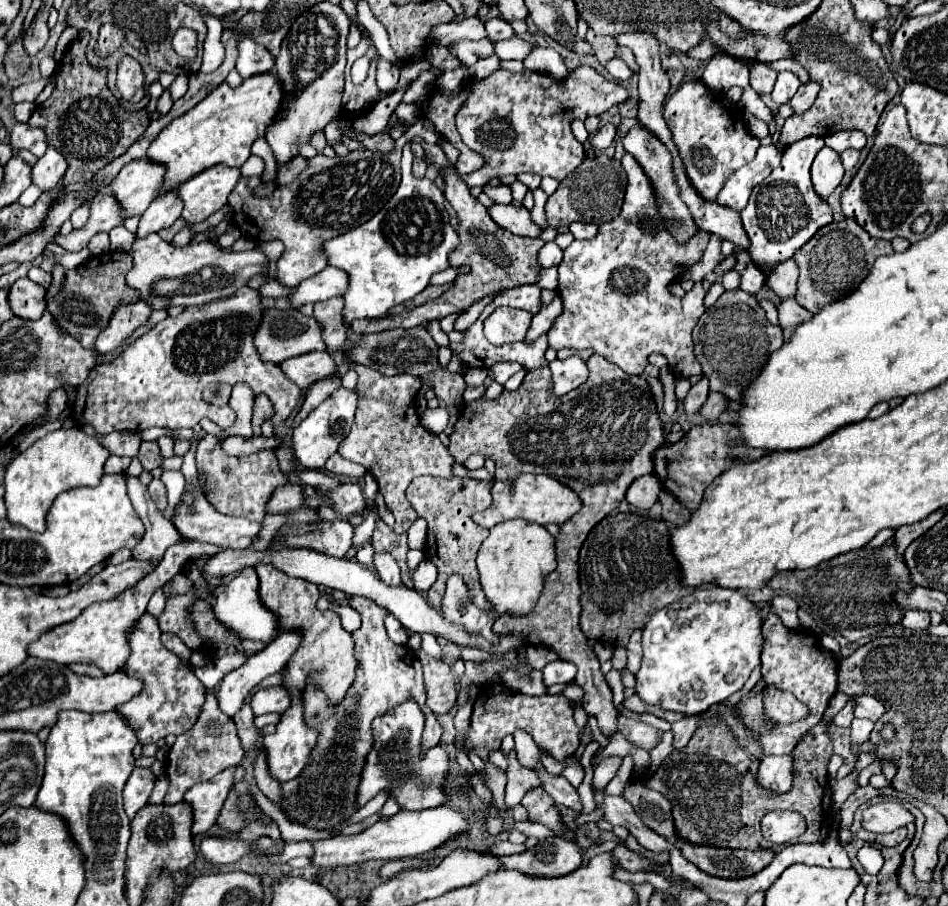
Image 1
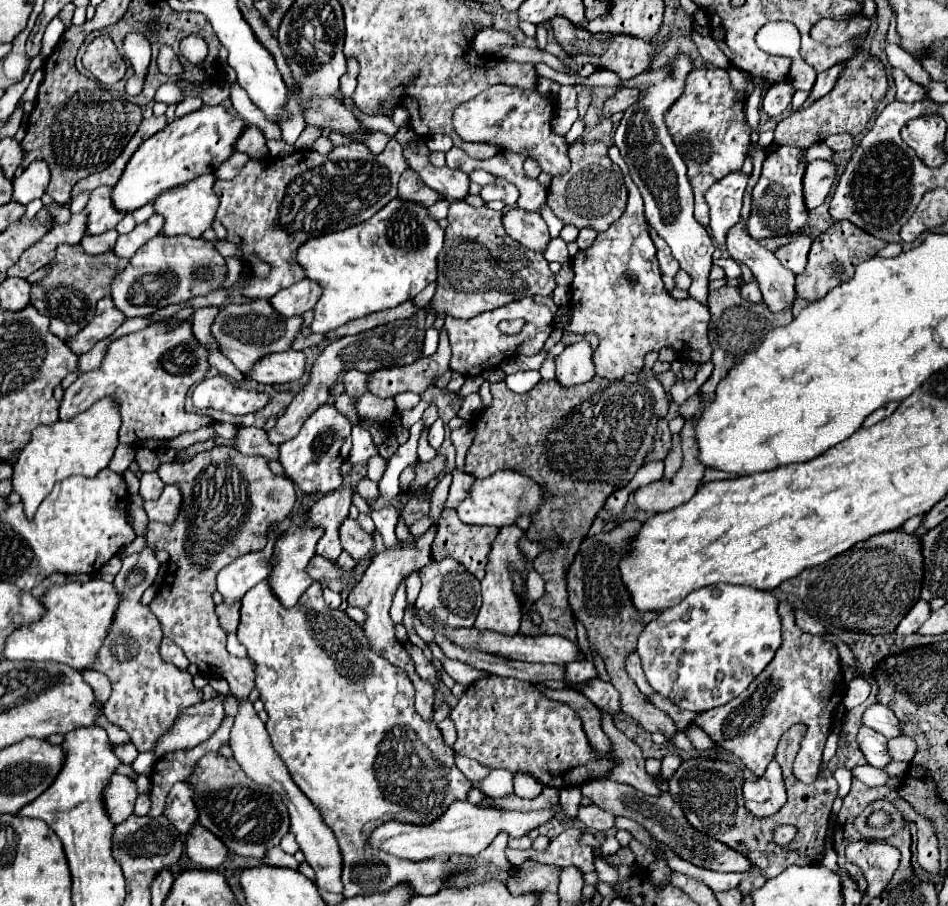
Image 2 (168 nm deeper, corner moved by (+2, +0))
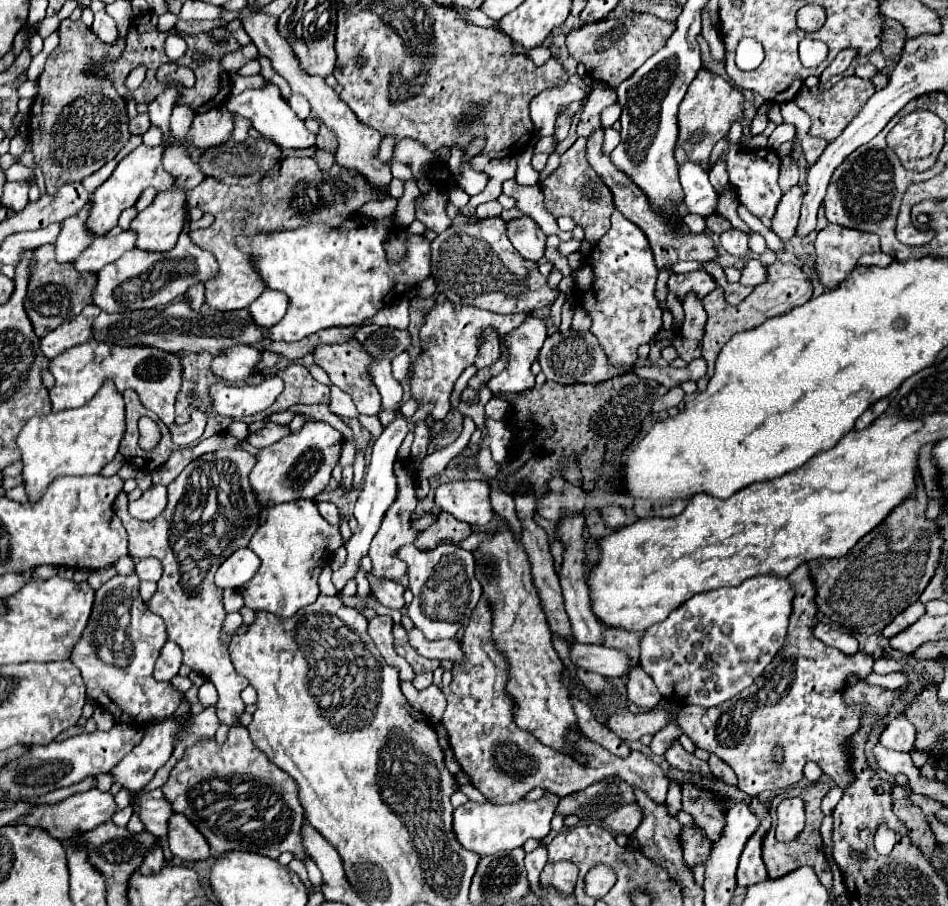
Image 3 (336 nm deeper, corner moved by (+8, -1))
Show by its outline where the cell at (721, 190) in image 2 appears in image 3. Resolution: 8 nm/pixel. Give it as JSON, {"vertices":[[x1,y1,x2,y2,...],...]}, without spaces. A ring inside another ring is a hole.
{"vertices":[[682,164,680,166,680,184,686,192,684,204,688,206,690,212,700,214,700,216,712,216,716,214,718,208,718,192,708,180,708,172,702,172,698,164]]}

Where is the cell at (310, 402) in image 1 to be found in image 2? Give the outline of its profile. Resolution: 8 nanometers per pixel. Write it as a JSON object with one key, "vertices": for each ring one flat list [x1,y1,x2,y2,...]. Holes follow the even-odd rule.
{"vertices":[[420,309,416,315,408,317,408,319,400,319,388,325,380,325,374,327,370,331,358,333,358,335,350,335,350,337,340,337,336,341,332,341,322,355,316,359,314,367,312,367,312,375,310,375,310,383,294,397,294,401,288,405,284,417,278,419,276,427,272,431,268,431,268,439,274,445,280,445,292,437,298,435,302,423,320,407,324,405,324,401,330,395,330,385,336,383,338,373,340,371,348,371,348,369,358,369,358,371,376,371,382,367,398,367,398,365,410,365,416,355,422,349,422,339,424,339,424,317,426,311]]}

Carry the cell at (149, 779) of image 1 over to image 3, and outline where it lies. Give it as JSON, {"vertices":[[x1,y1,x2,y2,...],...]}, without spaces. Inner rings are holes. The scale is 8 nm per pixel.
{"vertices":[[92,788,84,794,74,794,58,804,50,804,50,806,36,806,34,812,30,816,26,816,26,820,18,820,16,824,28,824,28,826,40,826,44,830,50,832,50,836,62,840,66,836,74,836,78,832,90,832,94,828,98,828,100,824,112,820,112,816,116,814,116,802,114,796,110,792,102,792,98,788]]}

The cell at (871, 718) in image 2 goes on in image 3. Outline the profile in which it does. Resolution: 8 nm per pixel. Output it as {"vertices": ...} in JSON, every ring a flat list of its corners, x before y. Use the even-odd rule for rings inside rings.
{"vertices":[[898,716,886,724,878,742,890,750,910,752,914,748,914,734,916,734,914,726,904,716]]}

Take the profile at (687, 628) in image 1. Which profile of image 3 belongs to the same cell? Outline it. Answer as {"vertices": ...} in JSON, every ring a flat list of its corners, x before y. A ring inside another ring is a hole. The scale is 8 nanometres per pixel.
{"vertices":[[756,576,744,580,738,588,718,588,696,594,680,604,680,608,672,610,666,620,652,624,644,632,640,640,640,666,656,682,660,694,672,698,672,704,700,708,718,706,750,686,782,648,792,608,790,596,794,594,788,580,774,576]]}

